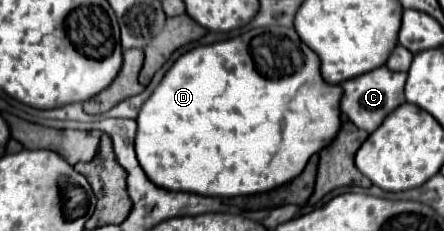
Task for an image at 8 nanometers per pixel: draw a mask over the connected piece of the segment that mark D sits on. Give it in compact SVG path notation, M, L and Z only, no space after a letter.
M262 27L262 29L250 29L234 39L226 39L220 43L212 45L202 45L194 47L188 53L180 55L174 65L166 71L164 79L160 85L154 89L150 99L142 105L140 115L136 117L138 131L136 131L136 155L140 161L140 167L144 169L146 177L168 191L190 191L198 195L212 195L212 197L238 197L238 195L254 195L254 193L264 193L272 191L294 177L302 173L306 167L308 159L324 149L338 133L340 129L340 97L342 97L342 87L340 85L328 85L322 75L320 75L320 59L318 55L308 49L296 31L292 27Z

